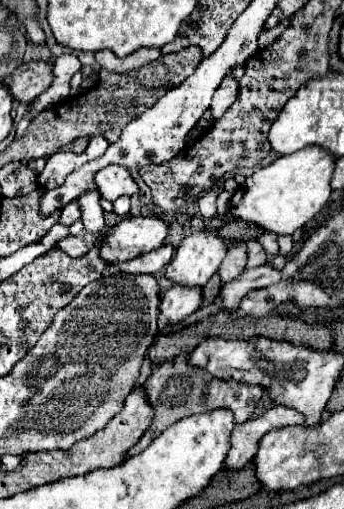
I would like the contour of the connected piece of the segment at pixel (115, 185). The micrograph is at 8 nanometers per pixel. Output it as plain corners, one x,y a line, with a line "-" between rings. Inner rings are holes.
111,164
103,170
99,170
95,174
95,184
97,184
97,190
103,198
107,200
117,200
119,196
127,194
127,196
133,196
135,192
139,192
135,180
131,178
129,170
127,168
121,168
117,164

